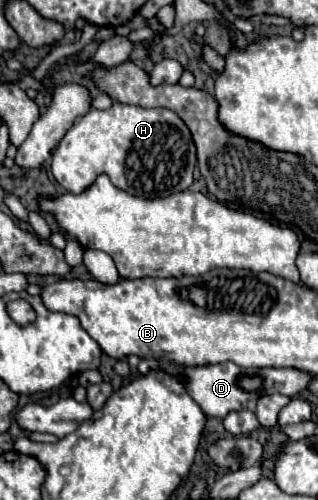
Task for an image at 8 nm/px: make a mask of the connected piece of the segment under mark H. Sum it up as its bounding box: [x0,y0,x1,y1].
[51,103,195,199]

